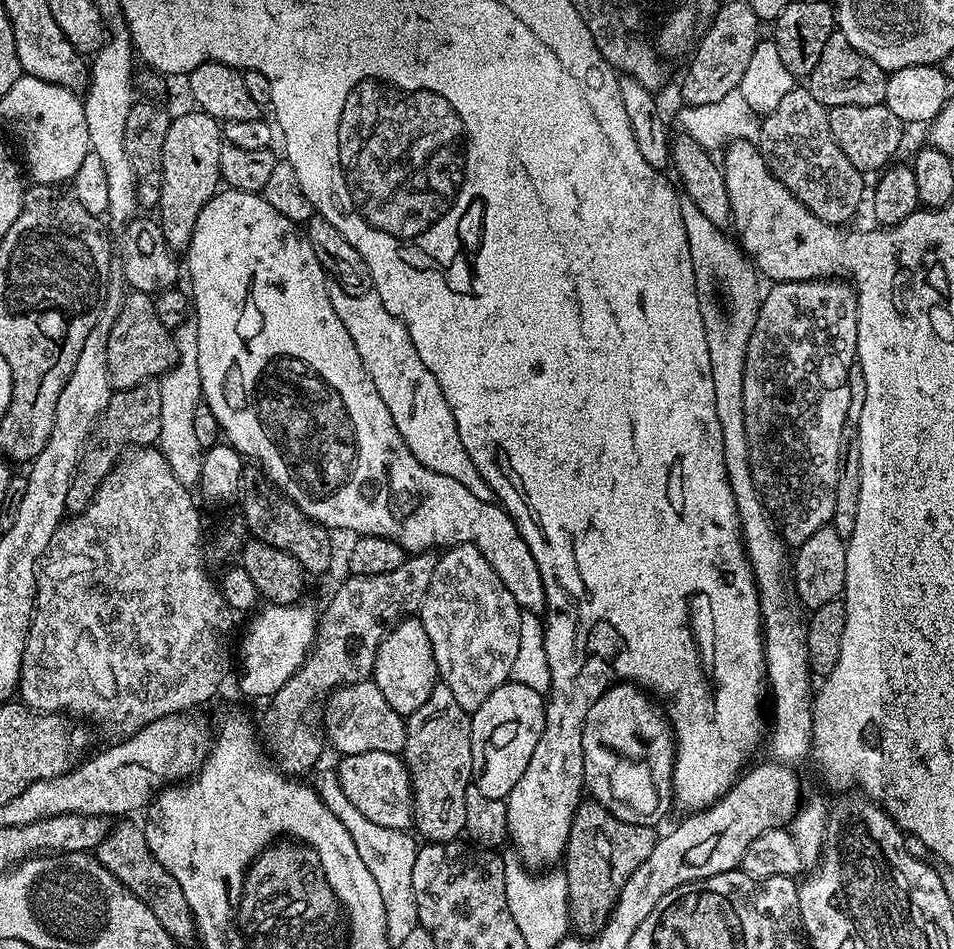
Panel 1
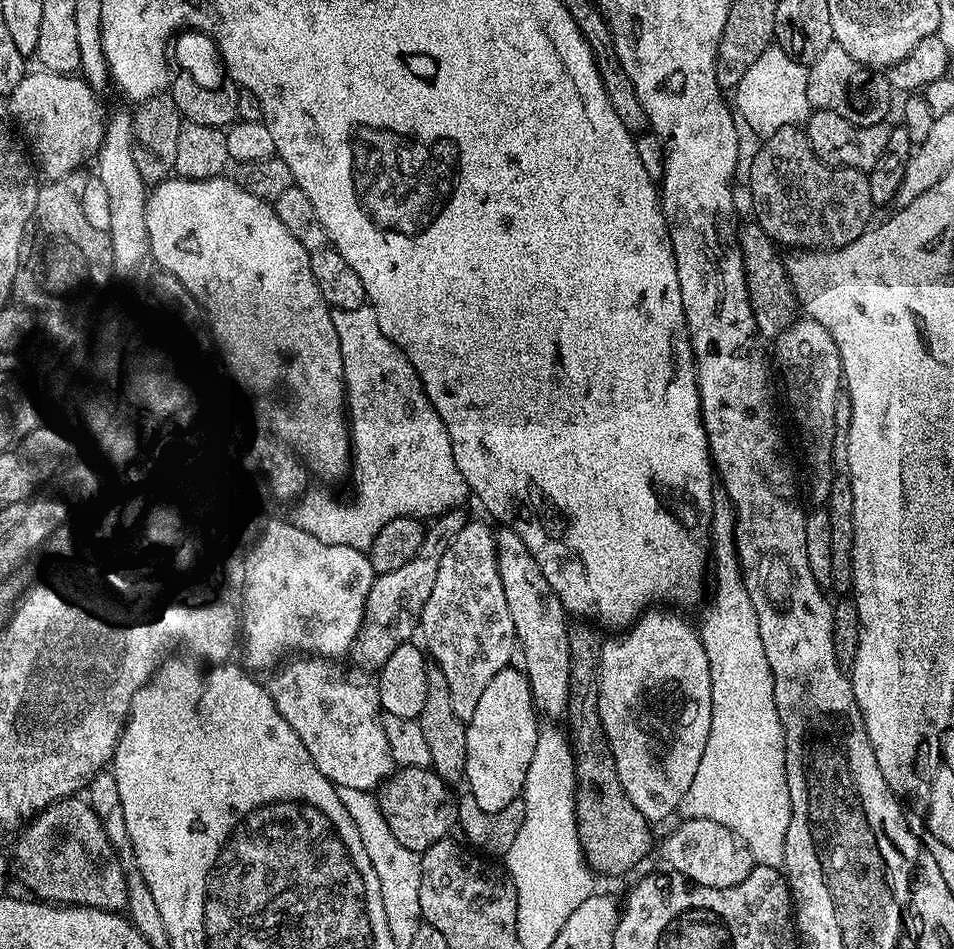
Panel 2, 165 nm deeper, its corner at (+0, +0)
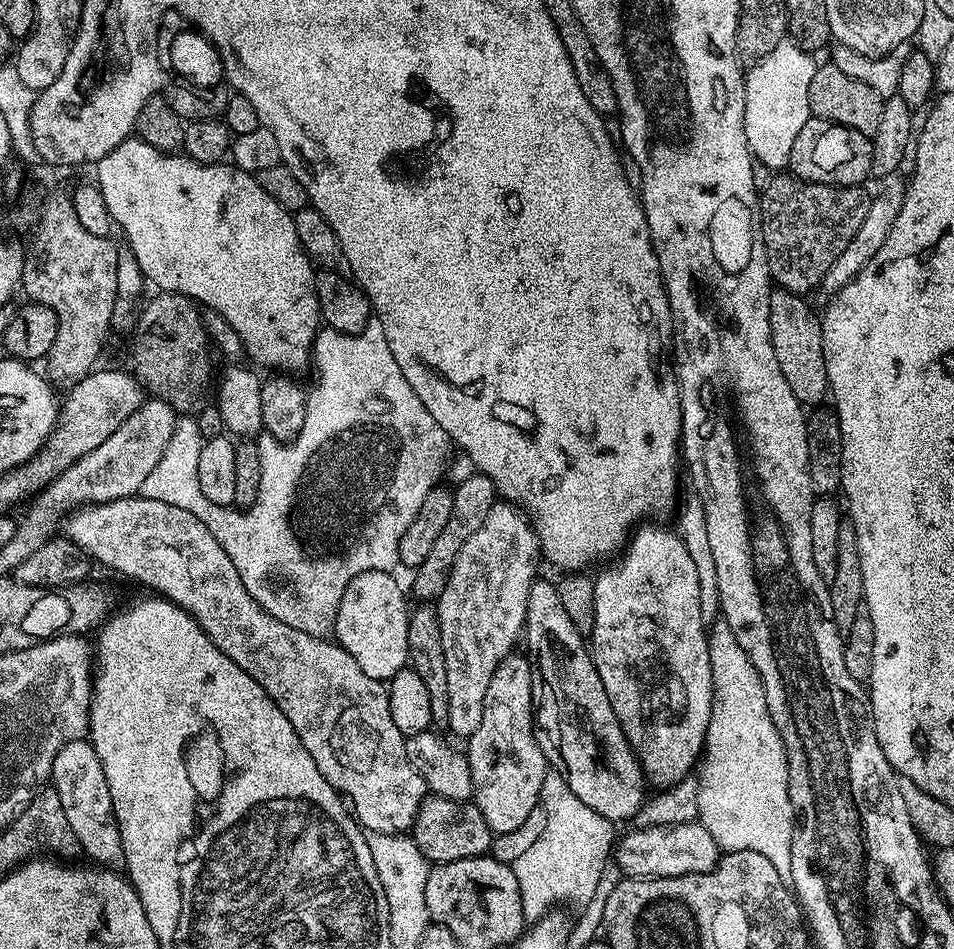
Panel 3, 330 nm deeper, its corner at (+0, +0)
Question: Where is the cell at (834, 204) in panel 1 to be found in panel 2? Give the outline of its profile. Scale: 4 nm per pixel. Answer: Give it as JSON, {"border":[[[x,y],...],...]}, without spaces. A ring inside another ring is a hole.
{"border":[[[803,127],[778,130],[761,143],[746,173],[755,223],[788,250],[841,248],[868,231],[874,205],[867,175],[857,168],[834,168],[816,157]]]}

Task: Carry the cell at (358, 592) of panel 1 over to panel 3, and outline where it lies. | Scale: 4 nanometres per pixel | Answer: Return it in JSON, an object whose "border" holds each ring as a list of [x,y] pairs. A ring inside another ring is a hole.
{"border":[[[471,474],[460,485],[455,485],[452,493],[452,509],[450,510],[450,522],[446,522],[446,530],[438,534],[438,542],[434,542],[434,547],[430,549],[430,555],[426,557],[426,562],[422,562],[414,570],[416,576],[412,580],[412,592],[417,596],[417,601],[432,602],[446,590],[446,582],[450,578],[450,570],[456,561],[456,552],[462,550],[466,538],[482,522],[486,522],[486,514],[490,514],[490,506],[497,503],[498,493],[494,482],[489,476]]]}

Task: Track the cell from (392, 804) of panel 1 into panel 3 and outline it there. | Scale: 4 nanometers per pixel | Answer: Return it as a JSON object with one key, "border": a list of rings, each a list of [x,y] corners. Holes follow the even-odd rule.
{"border":[[[435,794],[425,795],[410,829],[412,841],[429,862],[445,864],[462,858],[485,855],[492,847],[492,832],[475,803],[464,803]]]}

